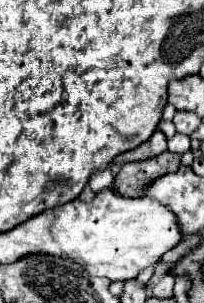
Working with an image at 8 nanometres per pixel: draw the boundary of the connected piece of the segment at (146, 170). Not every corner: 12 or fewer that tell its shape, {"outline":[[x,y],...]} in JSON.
{"outline":[[180,154],[156,158],[120,168],[114,188],[124,196],[140,190],[160,174],[178,170]]}

